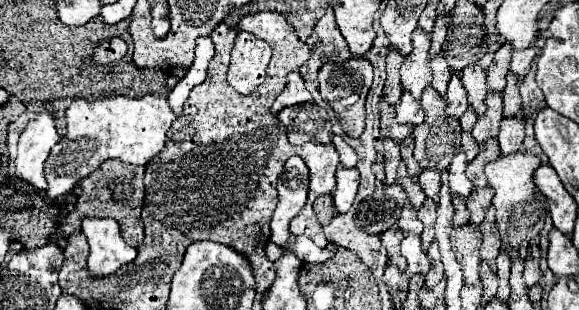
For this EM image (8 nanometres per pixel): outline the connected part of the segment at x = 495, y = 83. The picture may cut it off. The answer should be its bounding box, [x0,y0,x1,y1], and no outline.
[487,43,513,93]

